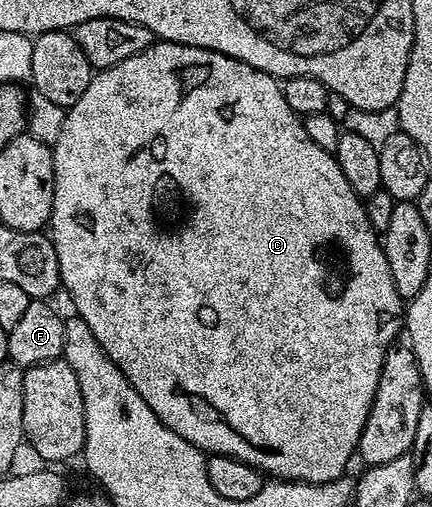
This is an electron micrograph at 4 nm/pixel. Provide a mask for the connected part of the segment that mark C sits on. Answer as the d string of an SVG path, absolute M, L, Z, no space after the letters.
M157 40L143 52L135 52L135 56L127 56L127 60L119 60L119 64L94 73L91 84L87 84L87 92L83 92L83 96L79 96L79 100L75 100L75 104L66 109L63 128L57 141L52 143L52 148L55 160L55 200L48 229L59 260L61 286L73 297L76 317L83 319L87 328L91 328L95 340L99 340L99 348L103 348L103 352L111 356L119 372L127 376L131 388L135 388L135 392L139 392L139 396L147 400L147 408L151 408L151 412L155 412L155 416L159 416L159 420L167 424L167 428L171 428L175 436L183 436L187 444L195 444L195 448L206 455L222 454L243 460L243 464L251 464L270 479L323 484L342 477L348 471L345 469L348 468L349 461L357 454L363 424L367 424L367 416L375 400L375 388L379 388L379 372L383 372L383 360L390 346L398 341L397 333L402 333L407 302L399 296L399 292L395 292L395 280L391 280L391 264L387 264L379 232L371 224L371 220L367 220L364 201L355 192L355 188L347 184L347 176L343 176L343 168L339 168L334 151L319 148L319 144L315 144L315 140L307 136L301 115L293 111L291 104L287 104L285 91L278 79L267 72L259 72L259 68L251 68L251 64L243 64L243 60L235 60L214 50Z

